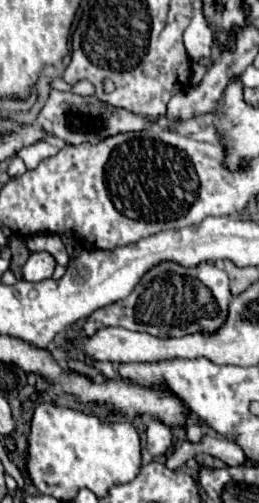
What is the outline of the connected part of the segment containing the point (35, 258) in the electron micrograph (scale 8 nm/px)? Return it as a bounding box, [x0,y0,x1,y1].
[23,252,55,282]

